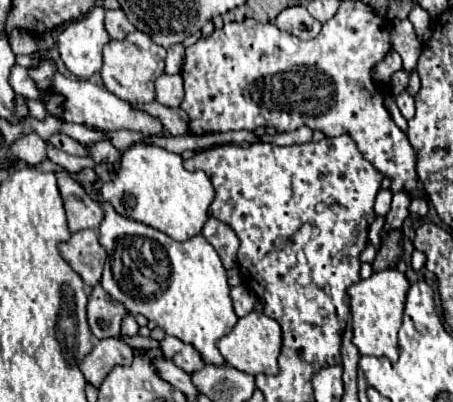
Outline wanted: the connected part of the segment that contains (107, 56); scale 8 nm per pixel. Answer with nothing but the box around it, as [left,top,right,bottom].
[100,30,166,102]

